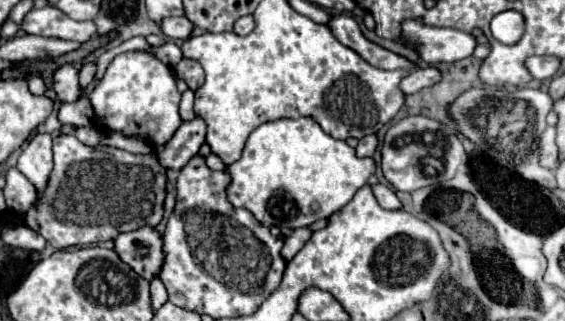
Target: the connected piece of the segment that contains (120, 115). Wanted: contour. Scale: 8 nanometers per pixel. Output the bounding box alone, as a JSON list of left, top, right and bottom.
[88,51,182,145]

